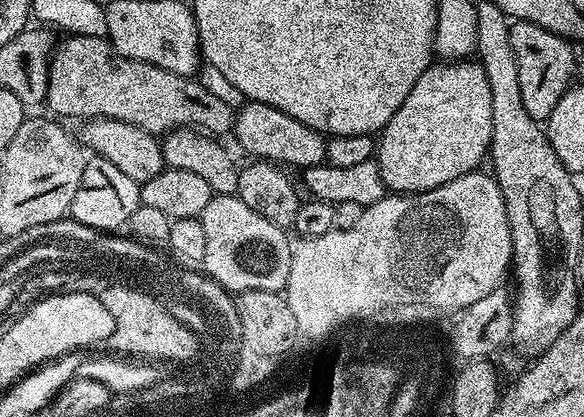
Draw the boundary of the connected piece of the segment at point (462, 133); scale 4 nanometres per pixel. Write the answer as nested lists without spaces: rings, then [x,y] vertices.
[[[465,58],[455,62],[436,62],[425,70],[422,78],[414,82],[406,102],[394,110],[394,118],[378,133],[376,155],[380,165],[382,182],[385,189],[392,194],[406,192],[425,192],[434,190],[462,174],[477,171],[480,164],[489,155],[492,146],[492,87],[484,65]]]

